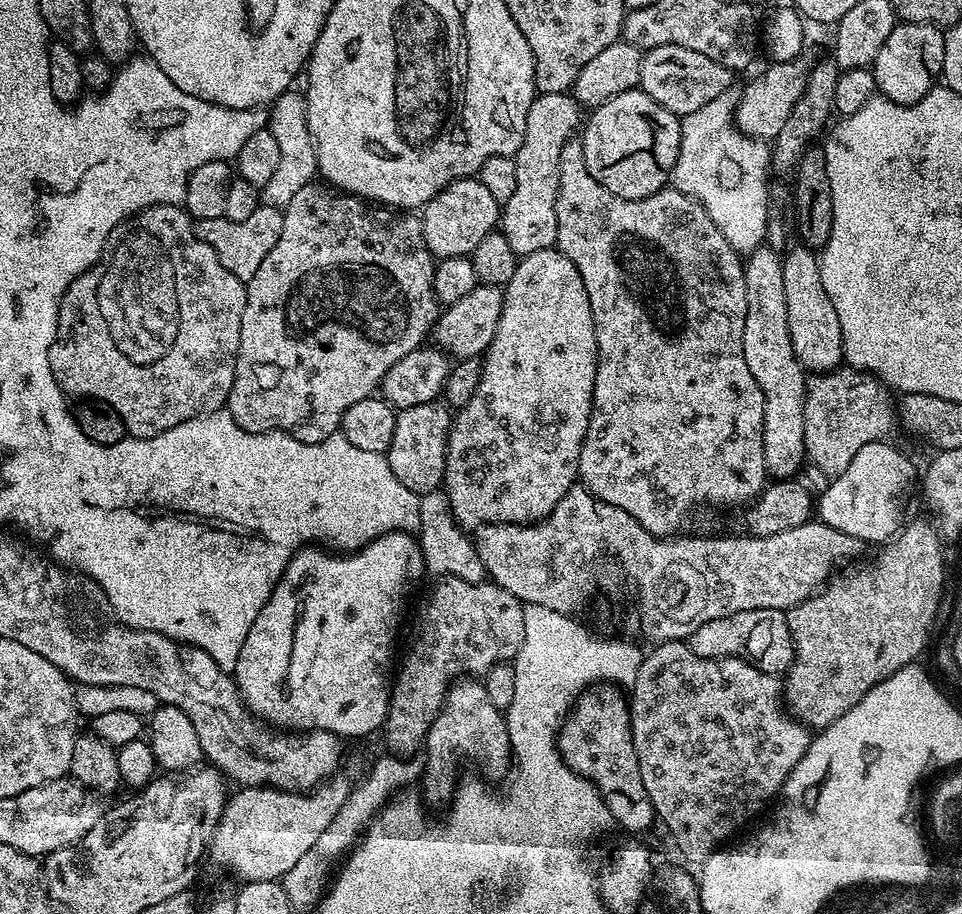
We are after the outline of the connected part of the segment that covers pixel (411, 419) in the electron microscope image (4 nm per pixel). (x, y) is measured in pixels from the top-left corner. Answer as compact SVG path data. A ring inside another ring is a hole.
M433 402L422 406L410 406L399 409L394 422L394 438L390 438L390 446L386 453L390 470L394 470L394 478L406 486L406 490L415 492L417 496L427 497L427 492L432 492L444 483L444 471L446 470L446 454L448 453L448 431L452 428L453 413L447 404Z

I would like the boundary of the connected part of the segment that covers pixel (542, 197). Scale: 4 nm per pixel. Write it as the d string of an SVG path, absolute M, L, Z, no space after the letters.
M541 92L536 99L532 101L530 106L530 114L526 114L526 134L522 138L522 146L516 151L514 157L516 165L518 166L518 182L514 185L514 194L510 194L510 198L503 204L500 214L499 227L502 229L506 242L510 242L510 250L516 252L517 257L523 258L534 254L538 250L546 250L553 247L556 242L556 235L558 234L558 214L556 213L556 203L558 202L558 162L562 158L562 146L566 146L568 140L573 139L577 135L578 129L582 124L582 109L576 100L568 92Z

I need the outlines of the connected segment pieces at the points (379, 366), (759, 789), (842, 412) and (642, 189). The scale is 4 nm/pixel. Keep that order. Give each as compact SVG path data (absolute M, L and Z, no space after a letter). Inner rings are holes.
M313 182L306 186L302 186L302 190L298 190L298 194L294 194L294 198L290 198L290 202L282 211L284 213L284 217L282 218L282 234L278 234L278 242L274 242L274 246L270 249L270 254L266 254L266 258L262 262L262 266L258 266L258 271L255 272L254 278L250 278L246 282L248 293L246 294L246 310L242 310L240 349L238 350L238 358L236 359L234 386L228 395L226 411L234 418L234 422L238 422L238 426L242 426L242 430L246 430L247 432L285 432L287 436L293 436L298 442L317 444L318 442L322 442L326 438L330 438L340 432L340 423L346 414L346 410L350 410L350 406L354 406L354 402L362 402L367 396L373 395L373 393L379 389L382 378L386 374L386 370L390 370L390 366L394 366L394 362L398 362L398 358L406 358L406 354L410 354L427 341L424 340L427 336L429 339L430 333L436 327L436 317L438 315L438 301L434 294L434 290L432 289L437 261L434 259L431 252L422 252L422 254L416 254L416 256L418 256L418 260L414 260L414 262L404 262L404 260L400 258L398 250L394 248L394 244L376 244L376 206L361 200L358 196L350 196L347 192L339 191L324 182ZM366 238L368 238L368 240L370 240L370 244L372 244L372 248L368 250L368 252L370 252L370 256L360 256L360 254L356 254L356 252L360 252L360 250L356 250L356 248L352 248L352 246L360 244L360 240L366 240Z
M667 640L664 644L655 645L645 655L642 666L630 685L630 711L632 713L632 741L638 758L638 766L642 774L642 784L648 795L648 801L655 809L659 823L668 827L676 848L695 866L703 865L704 861L721 846L727 845L733 839L732 835L747 822L751 816L756 816L764 807L767 809L779 797L786 778L798 766L802 754L806 754L810 739L809 729L805 728L784 703L782 684L777 677L758 670L753 664L727 656L721 660L702 658L694 654L694 650L683 640Z
M847 366L833 372L817 373L805 381L803 404L803 444L805 457L813 467L821 470L829 478L835 478L846 470L862 446L872 441L885 441L898 422L896 402L887 385L875 376Z
M639 87L591 109L589 116L582 128L582 139L586 170L590 170L594 182L627 200L645 200L665 188L678 162L681 117L666 110L666 106L658 106Z

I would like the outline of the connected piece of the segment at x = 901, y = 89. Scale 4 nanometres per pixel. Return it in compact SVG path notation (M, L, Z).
M918 22L897 23L882 50L878 50L878 58L874 58L870 66L876 79L877 93L895 104L913 104L926 98L941 79L945 51L946 36L941 29Z

